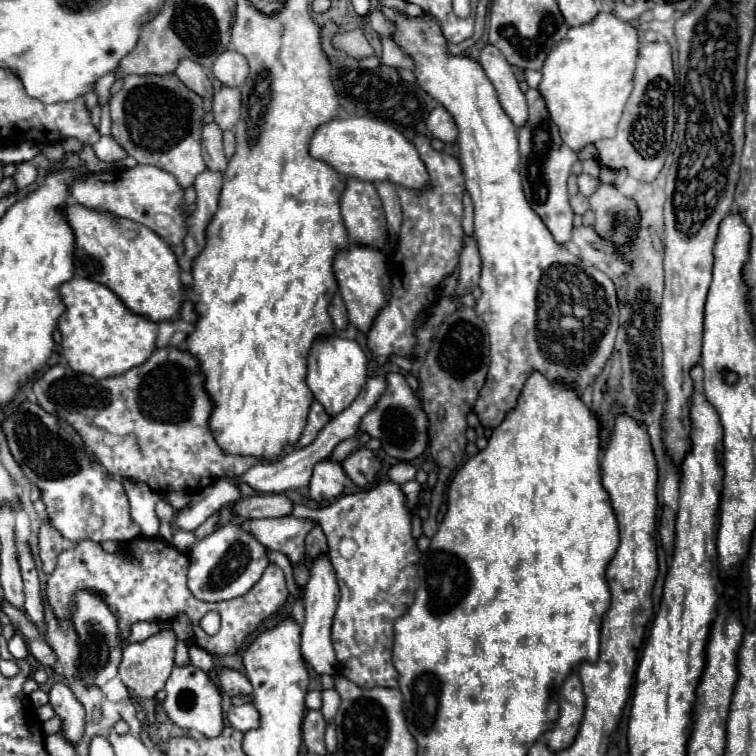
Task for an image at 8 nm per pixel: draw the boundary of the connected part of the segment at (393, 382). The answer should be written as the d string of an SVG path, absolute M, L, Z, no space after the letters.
M389 372L387 374L387 390L385 394L377 400L377 404L363 416L361 424L359 424L358 432L352 438L347 438L343 442L339 442L331 454L333 462L343 462L349 454L353 454L359 448L359 437L362 433L369 432L371 438L381 442L381 448L387 456L397 458L397 460L405 460L411 462L415 458L419 458L425 448L429 446L429 426L427 426L427 414L421 408L421 402L417 398L417 394L411 390L411 386L407 384L407 380L401 374Z

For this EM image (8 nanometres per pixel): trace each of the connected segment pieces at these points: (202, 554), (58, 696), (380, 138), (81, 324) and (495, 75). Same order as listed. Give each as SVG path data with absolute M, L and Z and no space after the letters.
M233 516L225 526L217 528L207 538L201 538L191 548L191 568L189 568L189 590L195 598L205 602L221 602L243 596L253 584L261 578L263 570L269 566L267 548L247 530L243 530L243 522L247 518Z
M59 682L51 688L49 704L53 706L55 714L61 718L61 734L67 744L77 746L83 736L85 726L85 710L81 702L71 694L67 682Z
M335 118L319 126L311 138L311 156L327 162L339 174L367 180L367 182L393 182L411 190L429 190L429 174L417 148L393 126L373 118Z
M73 278L65 282L59 292L67 306L67 312L59 318L61 346L67 364L75 372L95 378L119 376L141 366L155 350L157 324L133 314L107 286L87 278Z
M485 44L481 48L479 62L481 62L487 78L495 86L501 108L505 110L505 114L511 118L511 122L517 128L523 126L523 122L527 122L527 102L525 102L525 94L521 92L521 88L513 76L509 62L491 44Z

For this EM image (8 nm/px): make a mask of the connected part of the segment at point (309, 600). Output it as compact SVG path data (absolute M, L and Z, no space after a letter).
M319 556L311 564L311 578L303 590L305 602L305 624L301 628L301 656L317 674L335 674L335 650L331 646L331 622L335 616L335 606L339 600L339 586L335 580L335 570L327 556Z

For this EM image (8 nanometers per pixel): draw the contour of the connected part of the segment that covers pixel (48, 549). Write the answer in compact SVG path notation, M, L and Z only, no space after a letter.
M43 522L39 530L39 558L43 562L45 574L51 574L55 570L57 556L61 554L61 550L63 550L61 534L49 522Z

